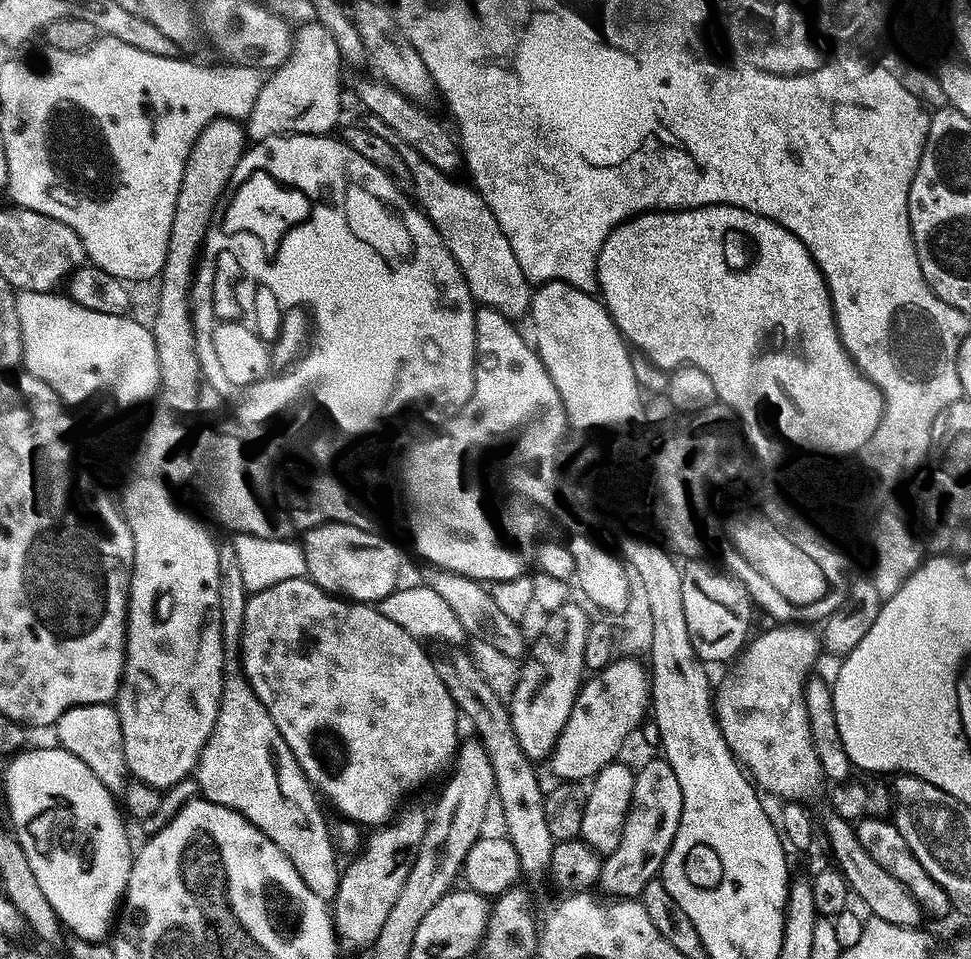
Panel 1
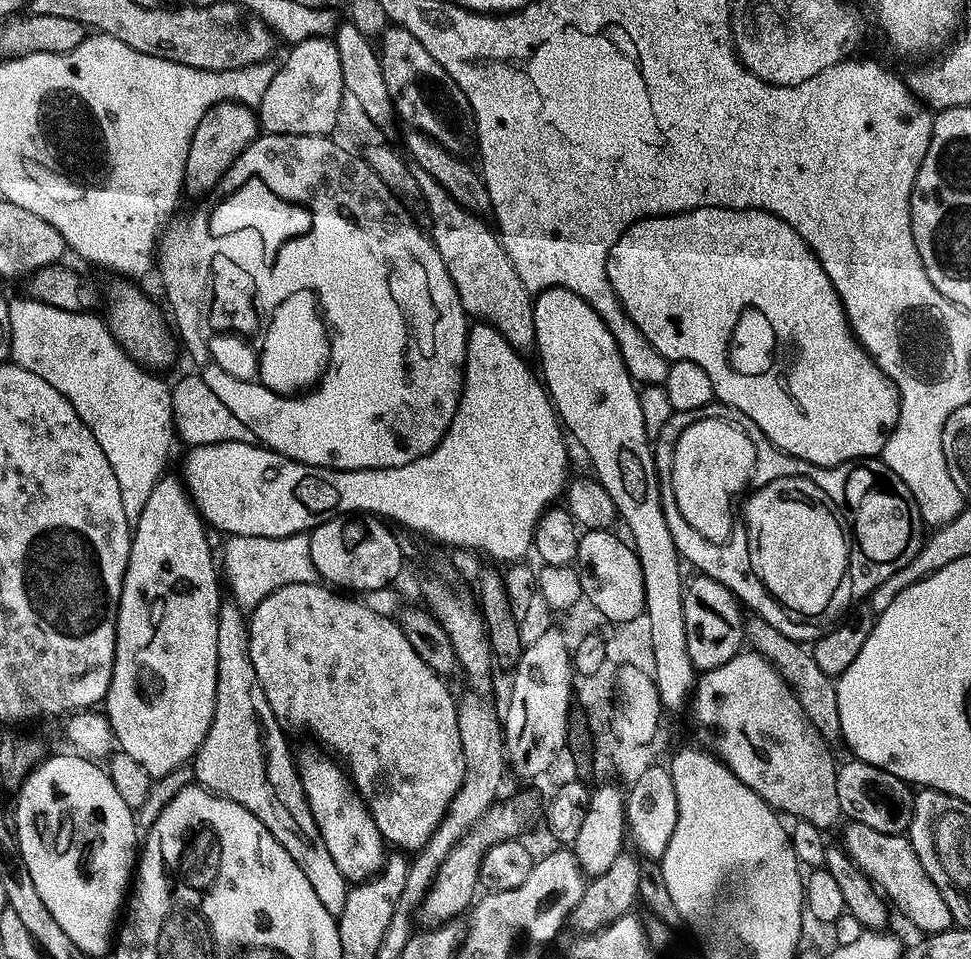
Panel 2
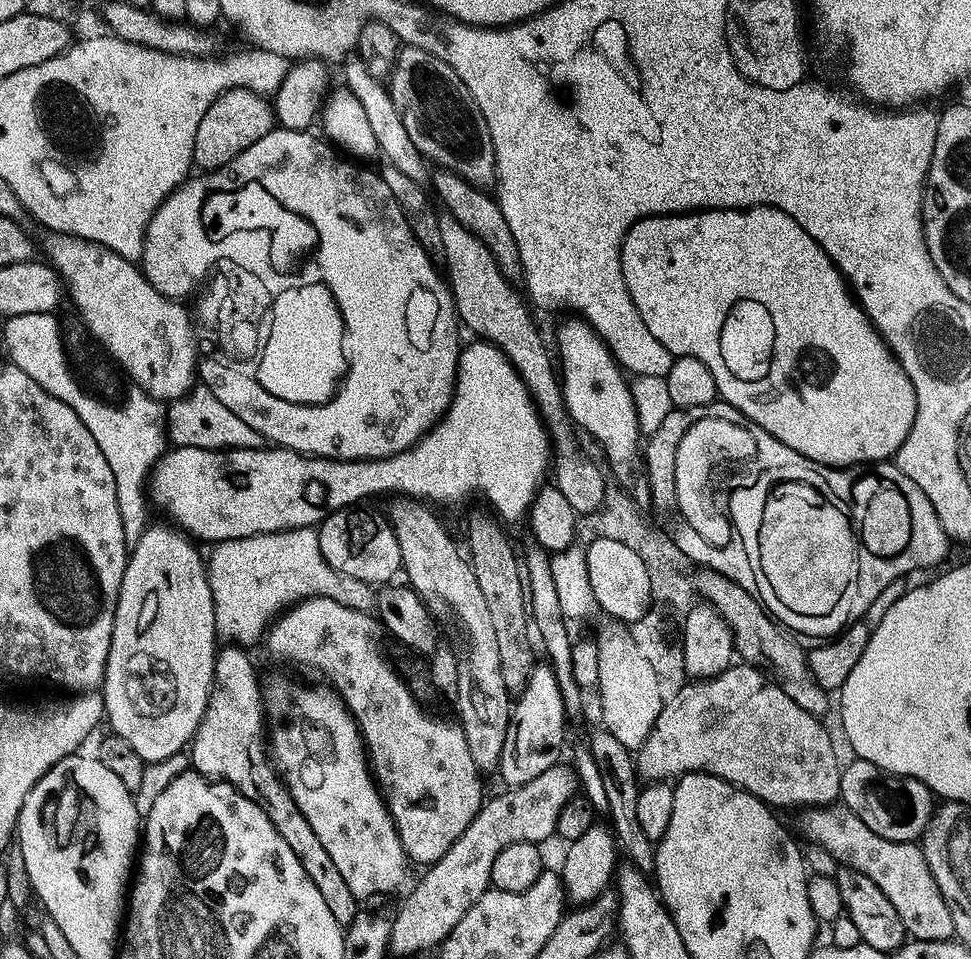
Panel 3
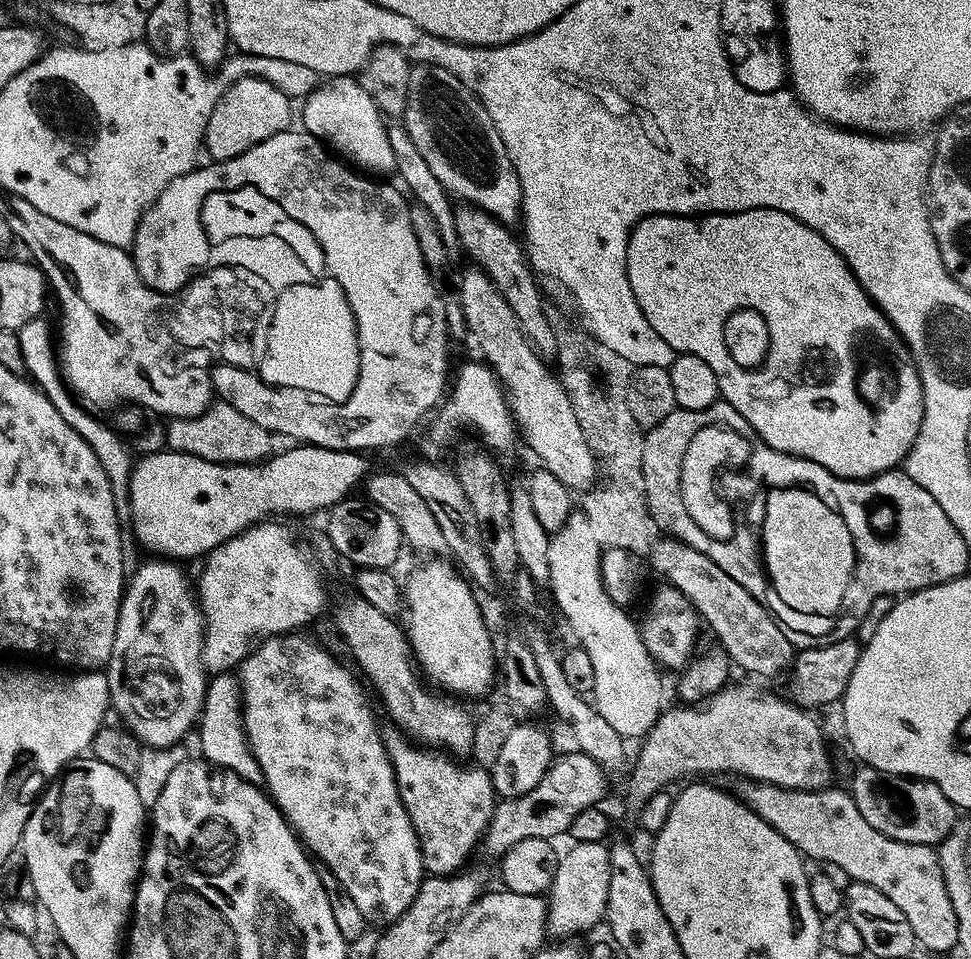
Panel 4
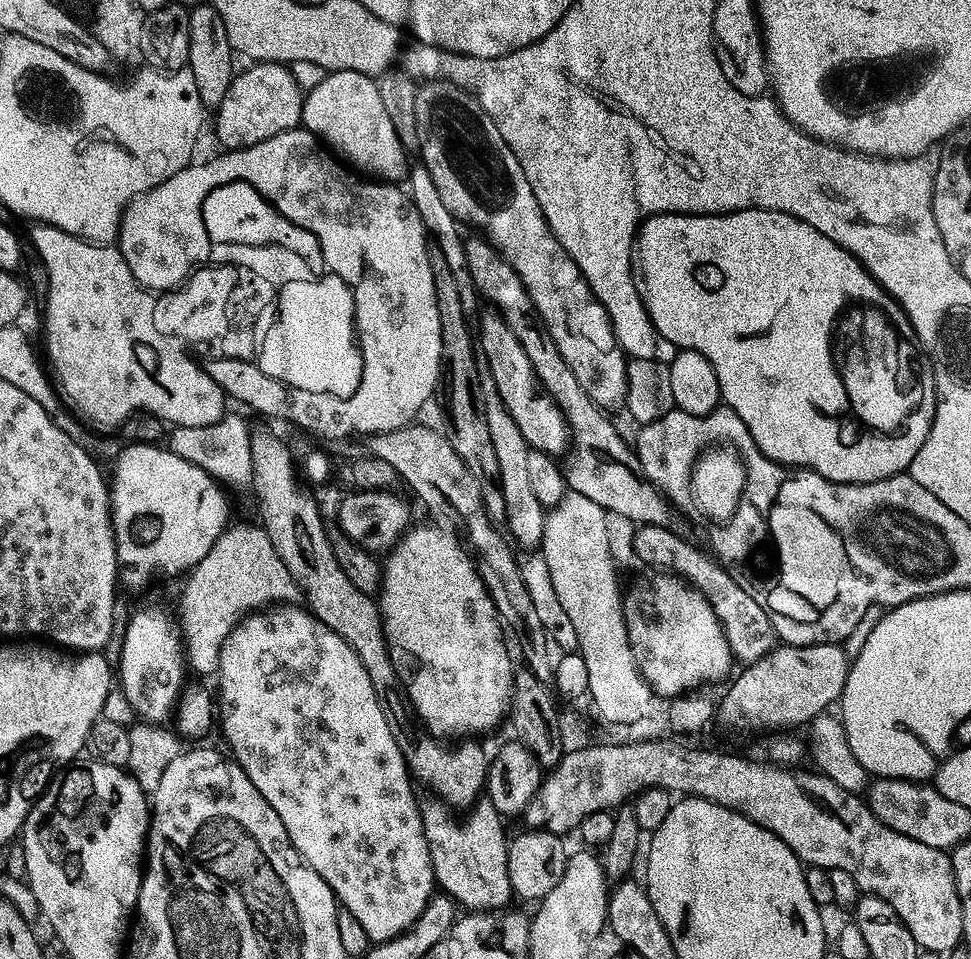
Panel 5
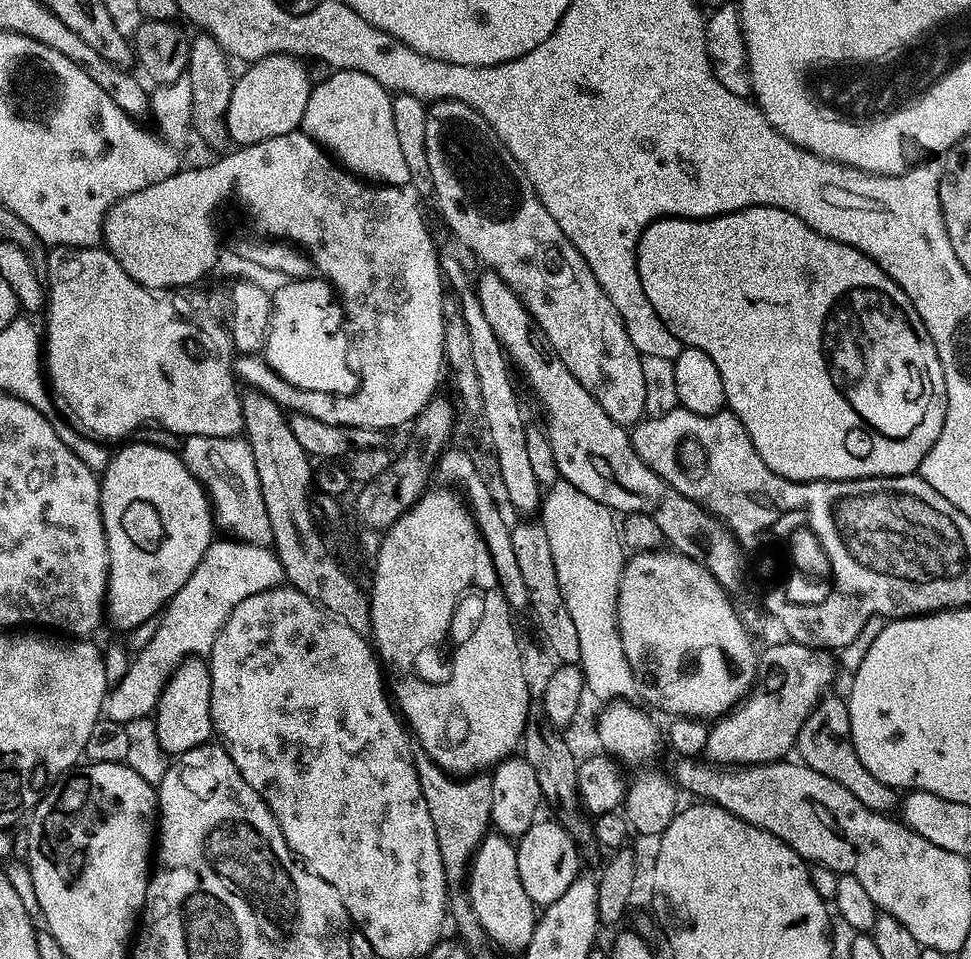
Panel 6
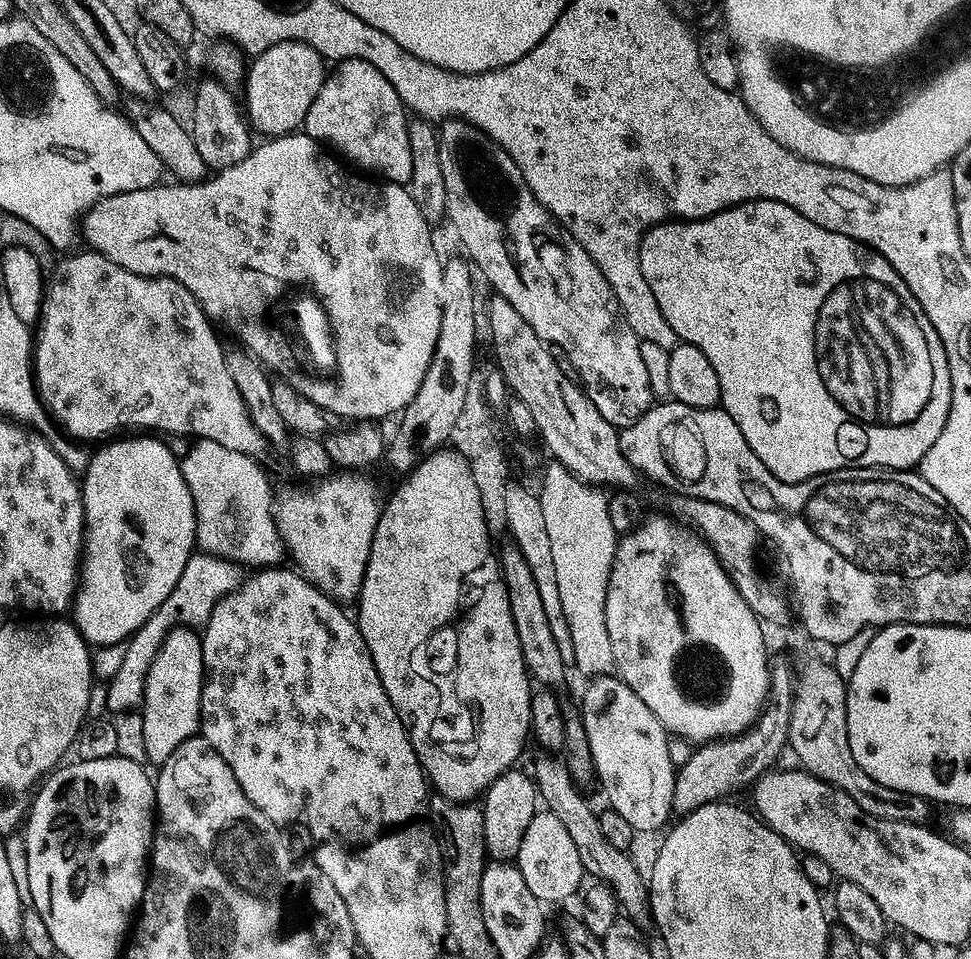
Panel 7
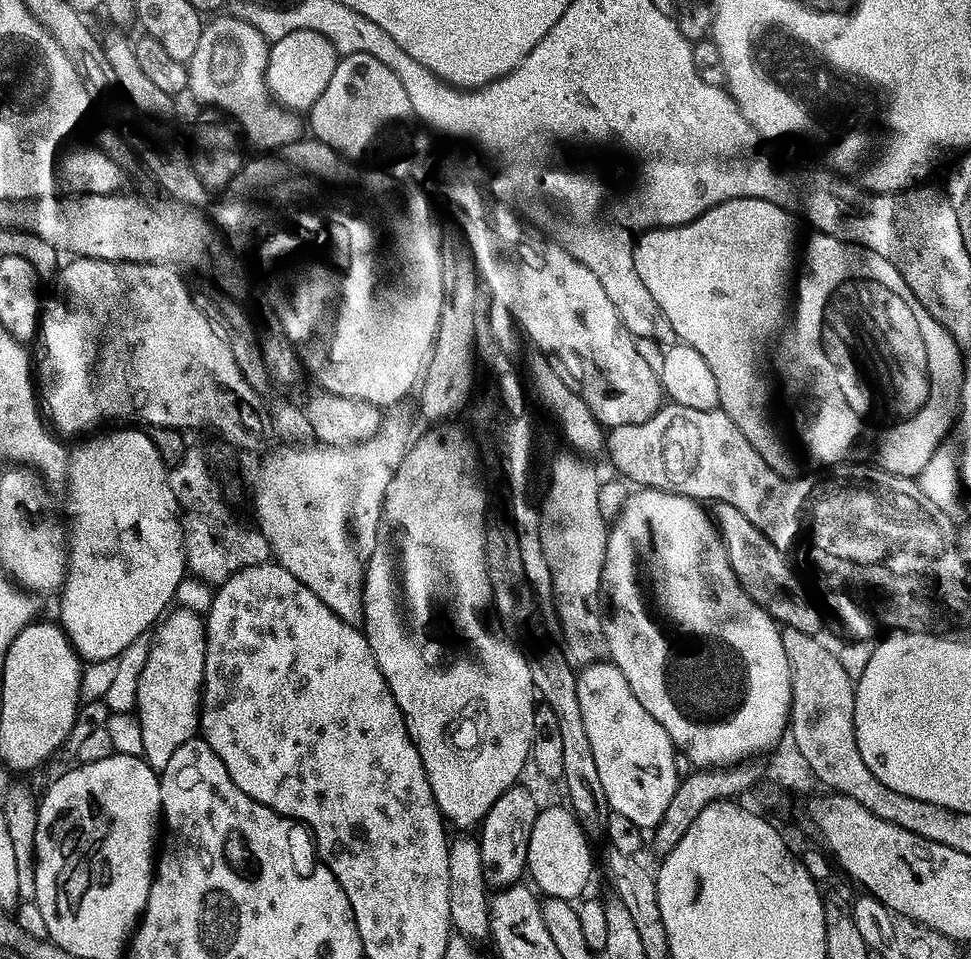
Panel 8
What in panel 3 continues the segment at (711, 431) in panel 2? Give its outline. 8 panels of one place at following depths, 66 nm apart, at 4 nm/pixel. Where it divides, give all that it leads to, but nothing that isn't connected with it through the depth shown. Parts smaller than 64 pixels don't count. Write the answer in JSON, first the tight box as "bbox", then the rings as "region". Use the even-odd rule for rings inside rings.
{"bbox":[675,418,755,547],"region":[[[708,418],[696,422],[686,430],[675,454],[675,489],[681,514],[711,545],[724,547],[734,540],[730,517],[725,509],[716,506],[714,477],[726,464],[740,460],[751,461],[755,455],[755,433],[745,425]]]}

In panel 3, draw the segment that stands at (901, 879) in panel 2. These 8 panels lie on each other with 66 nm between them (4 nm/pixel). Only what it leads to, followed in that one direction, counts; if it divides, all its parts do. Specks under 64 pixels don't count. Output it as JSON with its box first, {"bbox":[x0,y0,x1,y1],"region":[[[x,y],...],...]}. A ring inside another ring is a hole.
{"bbox":[799,802,954,940],"region":[[[840,802],[821,806],[818,808],[805,808],[799,813],[800,828],[809,836],[813,845],[820,845],[836,859],[841,865],[848,865],[854,870],[866,874],[886,894],[891,905],[898,912],[898,917],[902,918],[905,930],[909,937],[918,940],[950,940],[954,936],[954,918],[950,914],[950,906],[946,906],[946,898],[942,898],[942,890],[938,890],[938,882],[935,881],[934,874],[926,858],[923,847],[915,843],[896,844],[894,841],[887,841],[886,838],[879,837],[871,832],[870,827],[858,818],[857,814],[844,807]]]}

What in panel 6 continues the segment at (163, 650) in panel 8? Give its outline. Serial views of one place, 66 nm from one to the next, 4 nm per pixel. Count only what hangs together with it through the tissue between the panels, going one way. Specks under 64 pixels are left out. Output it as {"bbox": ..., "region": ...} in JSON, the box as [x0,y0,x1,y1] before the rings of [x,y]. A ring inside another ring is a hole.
{"bbox":[154,656,213,757],"region":[[[190,656],[180,660],[164,683],[160,700],[154,709],[156,733],[162,750],[169,757],[181,756],[186,750],[197,748],[213,739],[210,718],[210,670],[207,659]]]}

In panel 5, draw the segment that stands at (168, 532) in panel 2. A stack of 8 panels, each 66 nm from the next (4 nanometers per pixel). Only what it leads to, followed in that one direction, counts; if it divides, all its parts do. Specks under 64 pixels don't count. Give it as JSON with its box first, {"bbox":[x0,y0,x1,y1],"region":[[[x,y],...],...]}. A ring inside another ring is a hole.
{"bbox":[118,604,186,726],"region":[[[156,604],[138,609],[124,628],[124,641],[120,644],[118,688],[141,721],[160,726],[173,719],[186,687],[184,664],[186,668],[186,649],[173,613],[171,616]]]}

